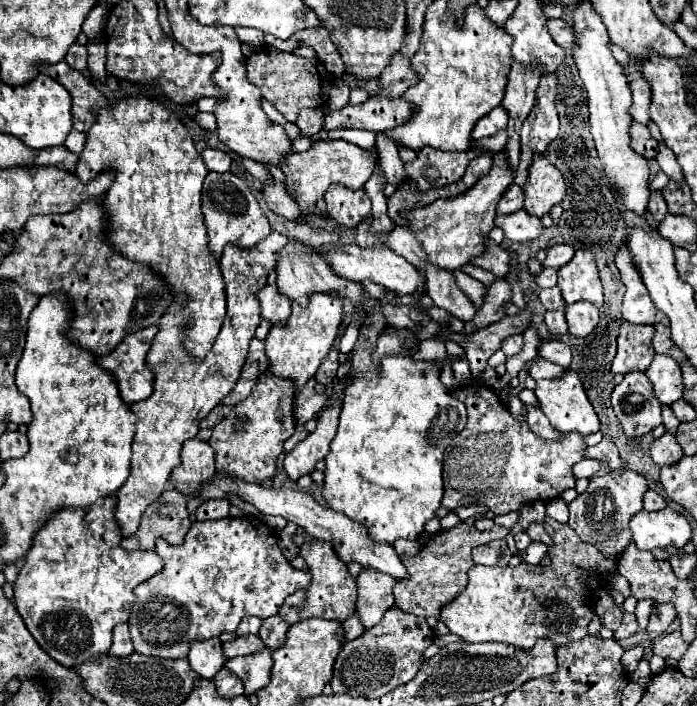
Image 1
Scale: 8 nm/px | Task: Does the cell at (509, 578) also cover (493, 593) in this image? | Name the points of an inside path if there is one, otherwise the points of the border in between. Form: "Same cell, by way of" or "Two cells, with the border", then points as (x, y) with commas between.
Same cell, by way of (496, 591)

